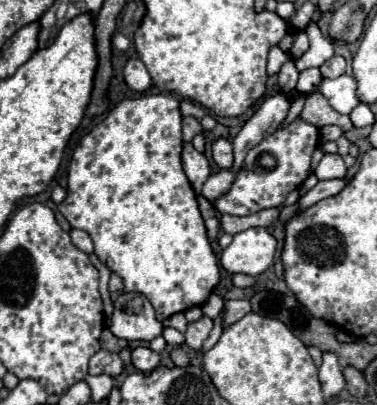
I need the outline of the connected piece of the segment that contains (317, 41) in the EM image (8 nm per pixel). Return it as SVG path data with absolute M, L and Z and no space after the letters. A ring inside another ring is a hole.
M308 25L306 35L310 39L310 49L296 61L298 71L304 71L308 67L320 67L324 61L328 61L334 55L332 43L322 37L318 25Z

